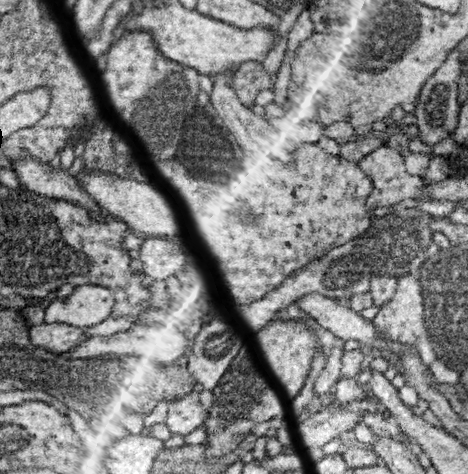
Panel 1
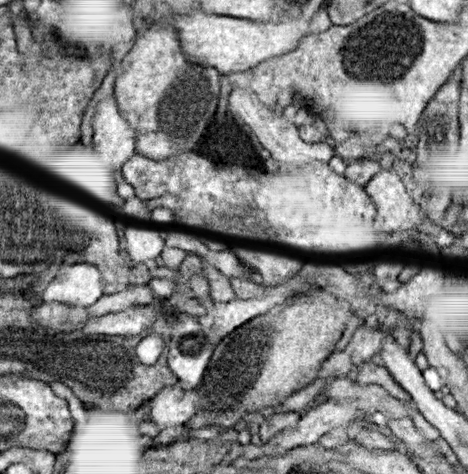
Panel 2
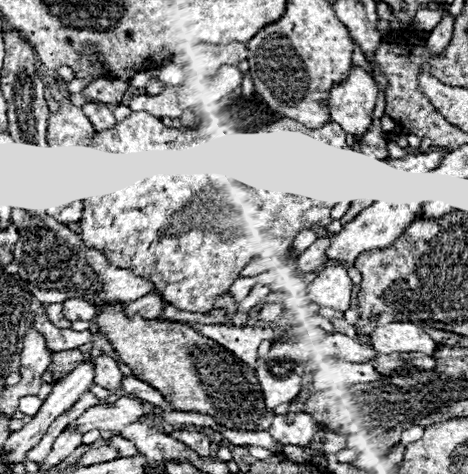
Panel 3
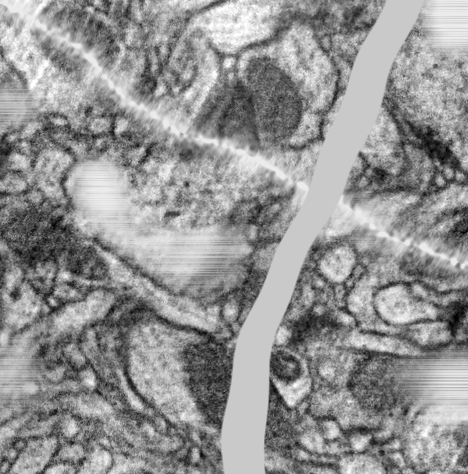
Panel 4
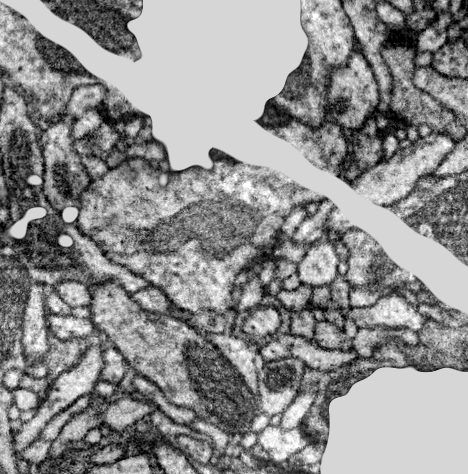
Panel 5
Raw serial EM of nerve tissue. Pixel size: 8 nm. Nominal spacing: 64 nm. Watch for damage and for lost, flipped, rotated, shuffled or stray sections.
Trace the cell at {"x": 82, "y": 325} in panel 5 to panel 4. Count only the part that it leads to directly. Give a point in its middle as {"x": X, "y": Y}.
{"x": 18, "y": 303}

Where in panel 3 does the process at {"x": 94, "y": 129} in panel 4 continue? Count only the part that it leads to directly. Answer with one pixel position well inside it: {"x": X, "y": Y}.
{"x": 109, "y": 91}

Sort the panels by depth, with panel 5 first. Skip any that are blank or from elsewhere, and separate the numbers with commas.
5, 3, 2, 1, 4

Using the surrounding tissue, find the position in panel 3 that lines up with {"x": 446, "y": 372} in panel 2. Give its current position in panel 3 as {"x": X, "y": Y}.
{"x": 20, "y": 401}

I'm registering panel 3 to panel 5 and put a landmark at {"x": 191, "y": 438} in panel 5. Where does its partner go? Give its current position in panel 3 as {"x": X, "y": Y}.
{"x": 192, "y": 431}

